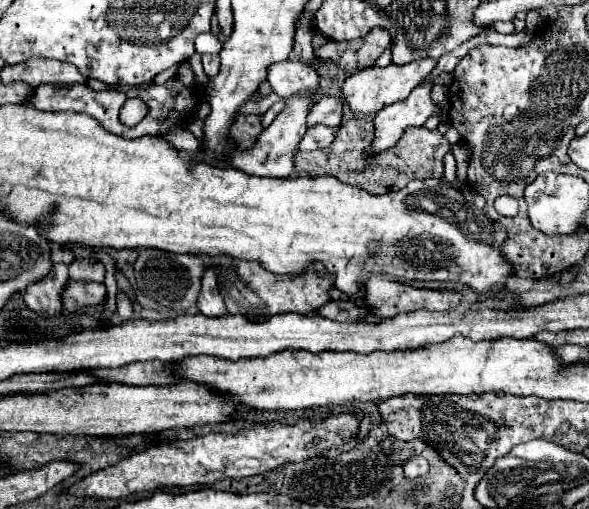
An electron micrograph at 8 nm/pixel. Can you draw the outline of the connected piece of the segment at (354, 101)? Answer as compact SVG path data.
M422 58L418 62L408 62L406 66L398 66L398 64L390 64L386 68L378 68L378 66L372 66L372 68L366 68L366 70L360 70L352 76L346 78L344 86L342 86L342 92L344 92L344 100L348 102L350 110L354 112L378 112L382 110L384 106L388 104L394 104L398 100L404 100L418 84L422 84L430 72L434 70L436 62L434 58Z

